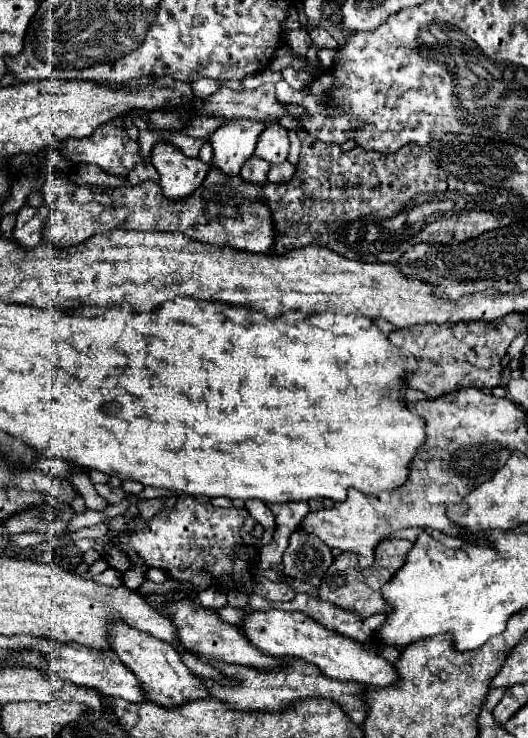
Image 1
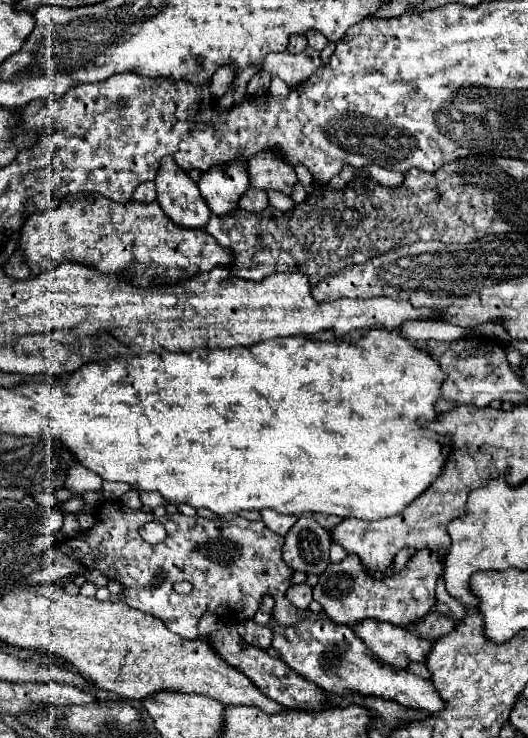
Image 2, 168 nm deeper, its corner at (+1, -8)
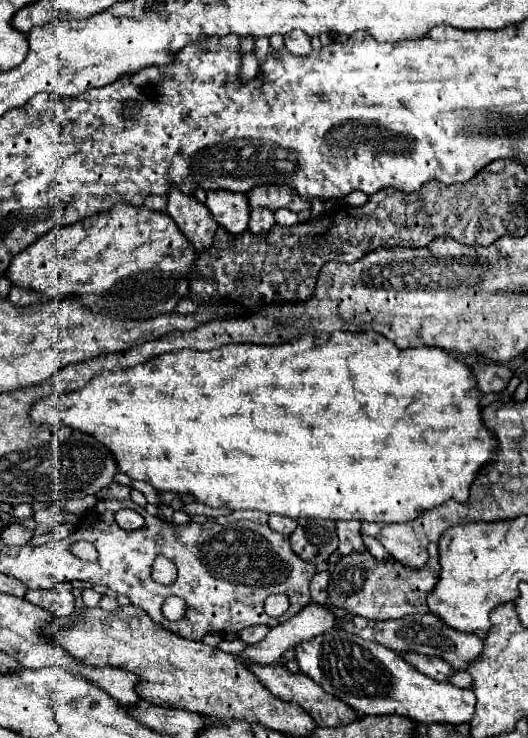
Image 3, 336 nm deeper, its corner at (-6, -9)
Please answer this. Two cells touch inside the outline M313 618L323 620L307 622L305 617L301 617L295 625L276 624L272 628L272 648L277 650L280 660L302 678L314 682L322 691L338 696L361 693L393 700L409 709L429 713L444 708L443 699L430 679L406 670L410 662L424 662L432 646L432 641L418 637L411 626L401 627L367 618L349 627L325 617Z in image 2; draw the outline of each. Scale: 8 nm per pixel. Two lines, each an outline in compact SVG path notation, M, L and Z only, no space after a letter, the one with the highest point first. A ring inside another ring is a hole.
M301 617L300 622L296 622L295 625L285 626L285 625L276 624L275 627L272 628L272 633L273 633L273 639L272 639L272 644L271 644L272 648L277 650L277 652L279 653L279 656L280 656L280 660L283 660L283 662L285 662L285 664L287 664L287 666L289 666L289 668L291 668L291 670L294 670L295 672L297 672L297 674L302 676L302 678L306 678L307 680L309 680L309 682L314 682L314 685L317 685L318 688L322 689L322 691L326 691L326 693L336 693L336 695L338 695L338 696L349 696L352 693L361 693L366 696L371 695L374 697L386 698L386 700L393 700L394 702L398 702L402 706L406 706L409 709L418 709L418 710L427 711L429 713L438 712L442 708L444 708L443 699L440 698L438 691L436 690L436 688L433 687L433 684L431 684L429 678L428 679L421 678L420 676L416 676L416 674L411 674L411 672L406 669L394 668L393 666L385 664L385 662L382 662L380 659L376 659L376 657L374 657L374 655L372 654L371 649L369 649L367 646L365 646L365 643L363 643L361 641L361 639L359 639L359 637L357 637L356 633L353 632L352 627L344 626L343 624L337 624L336 622L332 622L331 619L328 619L325 617L313 617L313 618L315 618L315 619L322 618L323 620L313 620L313 622L307 622L307 620L305 620L305 617Z
M367 618L352 625L352 630L376 659L394 668L406 669L410 662L424 662L432 641L418 637L411 628Z

